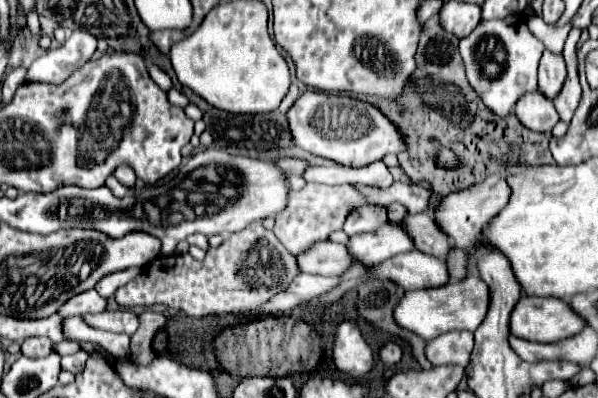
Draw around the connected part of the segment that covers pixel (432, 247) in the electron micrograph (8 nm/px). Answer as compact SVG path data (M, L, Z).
M407 213L401 219L401 225L407 225L409 235L413 237L415 249L433 255L433 257L445 257L451 249L449 239L445 233L433 223L433 217L429 213Z

